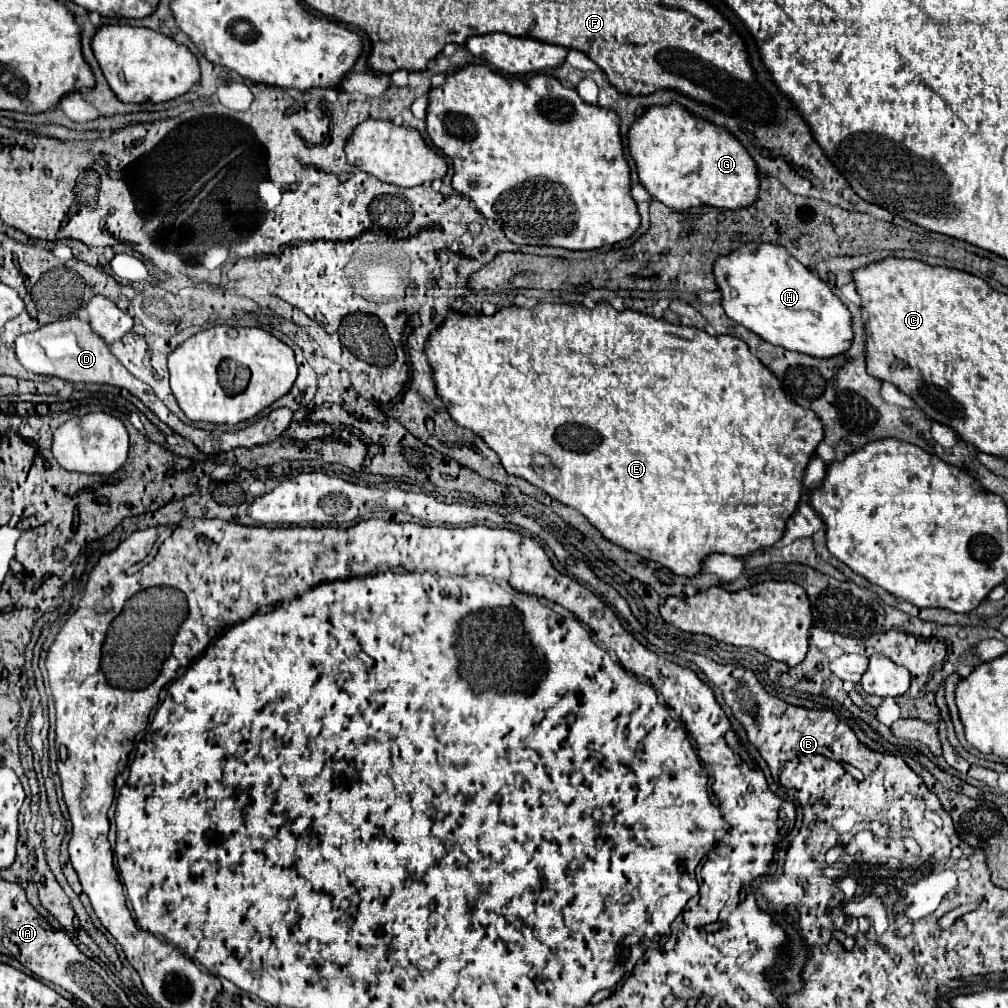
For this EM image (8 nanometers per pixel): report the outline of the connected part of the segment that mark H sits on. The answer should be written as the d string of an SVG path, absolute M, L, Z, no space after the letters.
M746 244L742 246L742 250L728 254L728 258L718 258L718 262L714 264L714 276L722 294L724 312L734 322L756 332L762 340L814 358L832 358L836 354L844 354L850 348L854 338L850 310L834 296L830 286L822 282L814 270L802 266L782 246Z

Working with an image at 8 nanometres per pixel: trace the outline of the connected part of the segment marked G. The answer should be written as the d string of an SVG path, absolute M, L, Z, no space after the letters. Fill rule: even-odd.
M680 104L646 110L632 124L628 140L642 186L672 210L684 212L696 206L736 210L758 198L758 168L746 148L728 130L692 116Z

